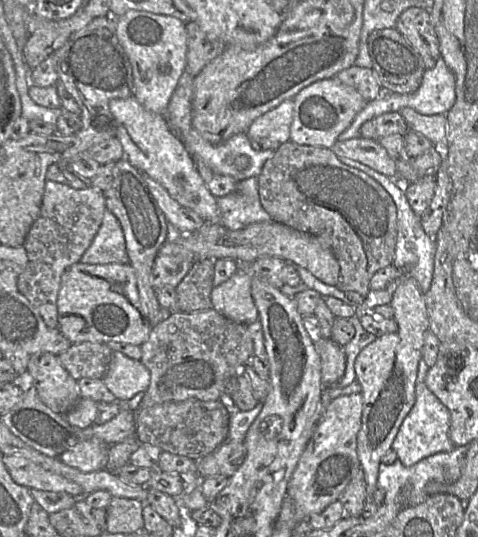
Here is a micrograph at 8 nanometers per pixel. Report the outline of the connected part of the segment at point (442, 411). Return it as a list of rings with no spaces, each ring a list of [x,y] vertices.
[[[421,359],[417,371],[414,405],[404,418],[391,446],[391,450],[397,454],[398,460],[404,466],[412,466],[420,460],[439,452],[450,452],[455,447],[449,438],[449,410],[425,384],[429,369],[425,361]]]

